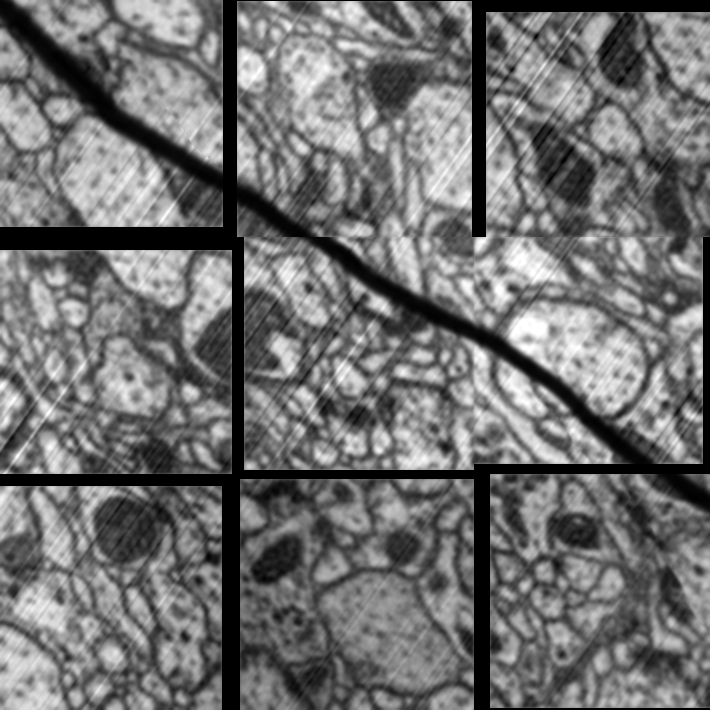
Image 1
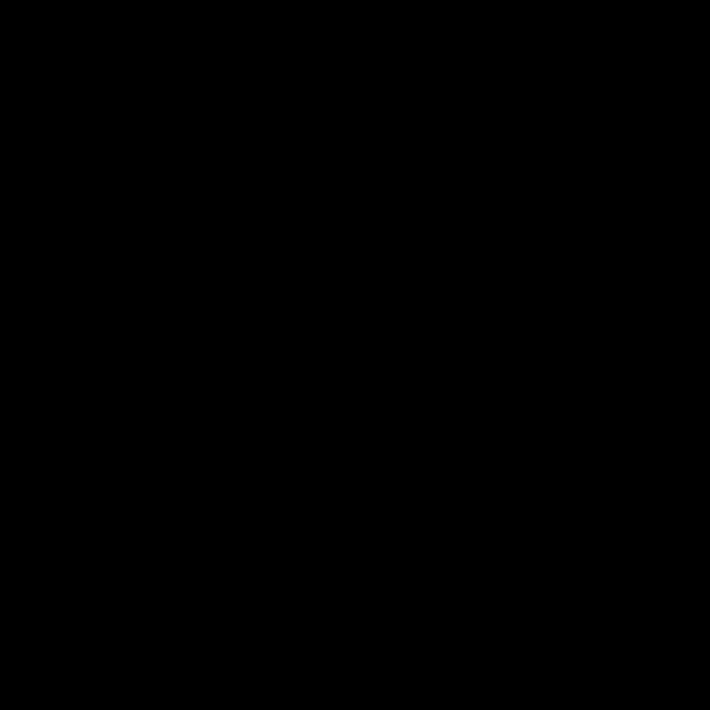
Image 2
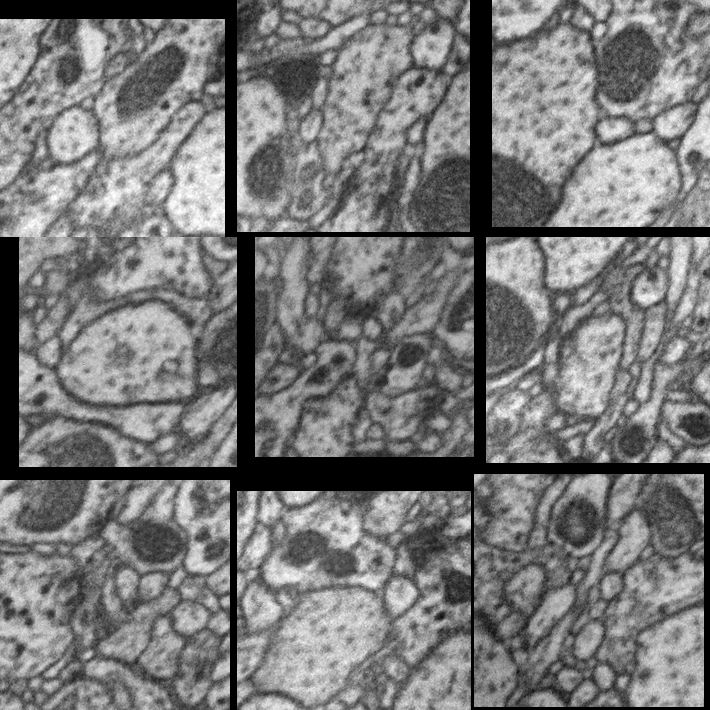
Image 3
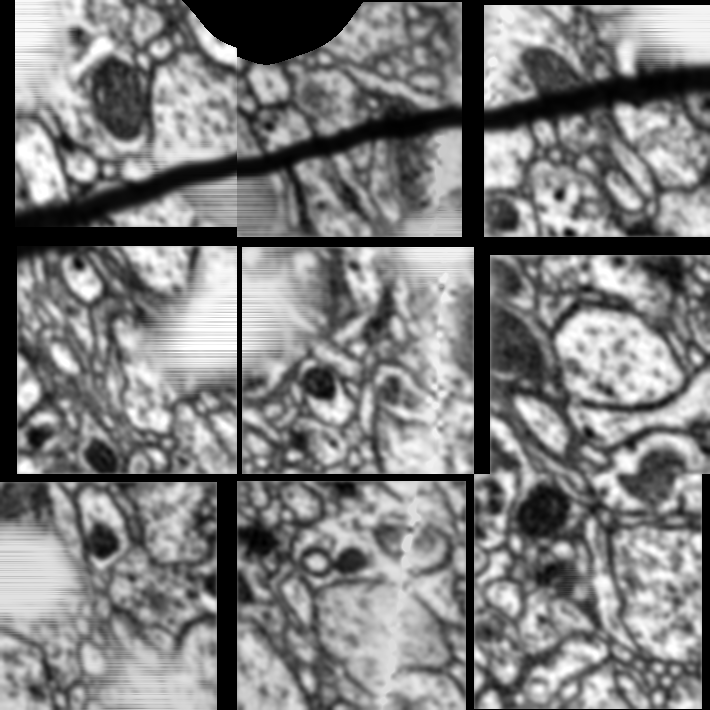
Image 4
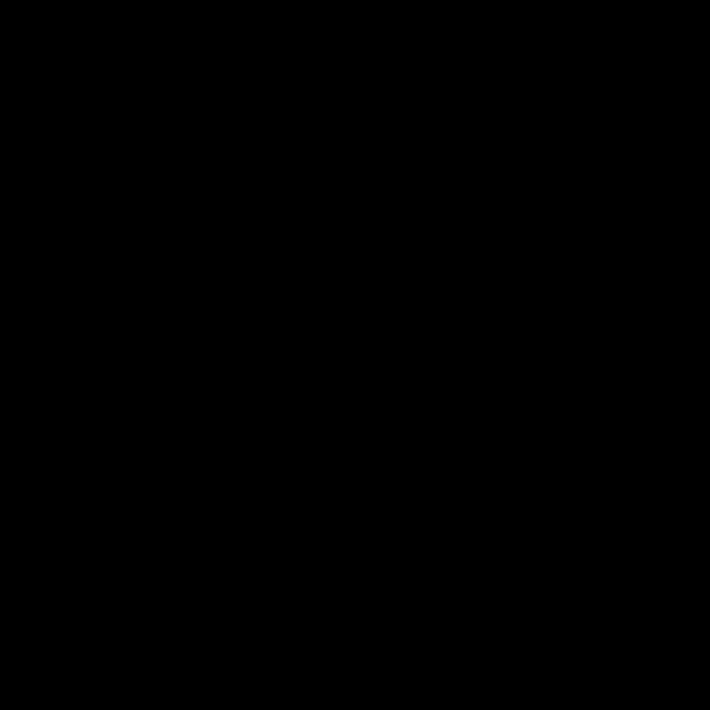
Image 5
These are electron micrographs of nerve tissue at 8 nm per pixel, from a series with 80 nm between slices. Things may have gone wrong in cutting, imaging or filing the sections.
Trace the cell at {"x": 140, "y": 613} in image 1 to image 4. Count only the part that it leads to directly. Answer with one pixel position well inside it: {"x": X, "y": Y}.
{"x": 124, "y": 628}

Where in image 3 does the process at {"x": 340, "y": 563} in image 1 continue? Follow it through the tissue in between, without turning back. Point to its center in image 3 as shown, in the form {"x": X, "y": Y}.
{"x": 399, "y": 595}

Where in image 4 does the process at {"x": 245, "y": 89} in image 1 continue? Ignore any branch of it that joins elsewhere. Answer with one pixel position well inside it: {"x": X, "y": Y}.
{"x": 268, "y": 80}

